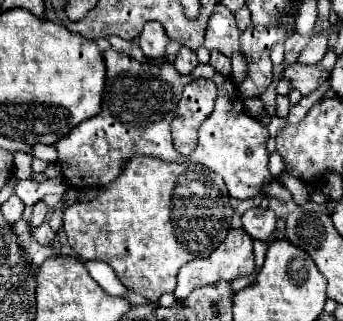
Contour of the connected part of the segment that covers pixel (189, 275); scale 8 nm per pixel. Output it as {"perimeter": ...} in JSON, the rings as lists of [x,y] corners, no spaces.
{"perimeter":[[[231,229],[229,235],[225,237],[225,241],[209,257],[189,261],[189,265],[183,265],[179,269],[177,287],[175,287],[173,295],[177,299],[185,299],[185,297],[189,297],[189,293],[193,289],[213,285],[217,281],[233,281],[237,277],[247,277],[247,275],[253,273],[253,269],[255,269],[255,263],[253,263],[253,239],[245,233],[245,229]]]}

